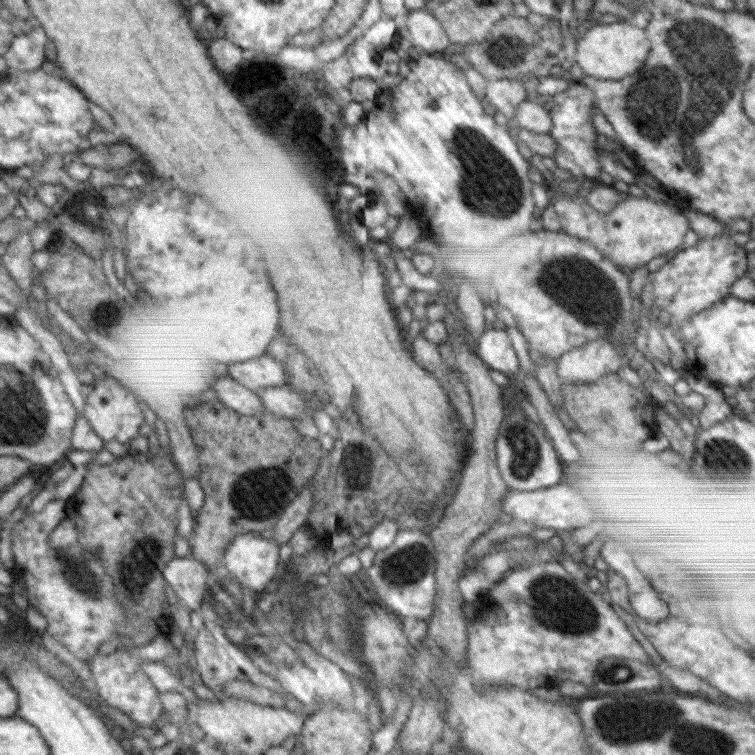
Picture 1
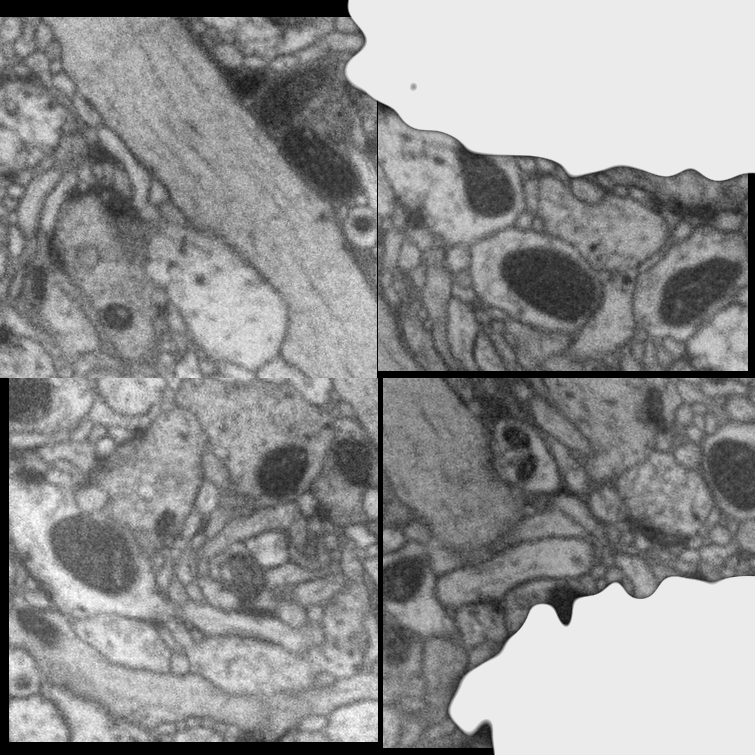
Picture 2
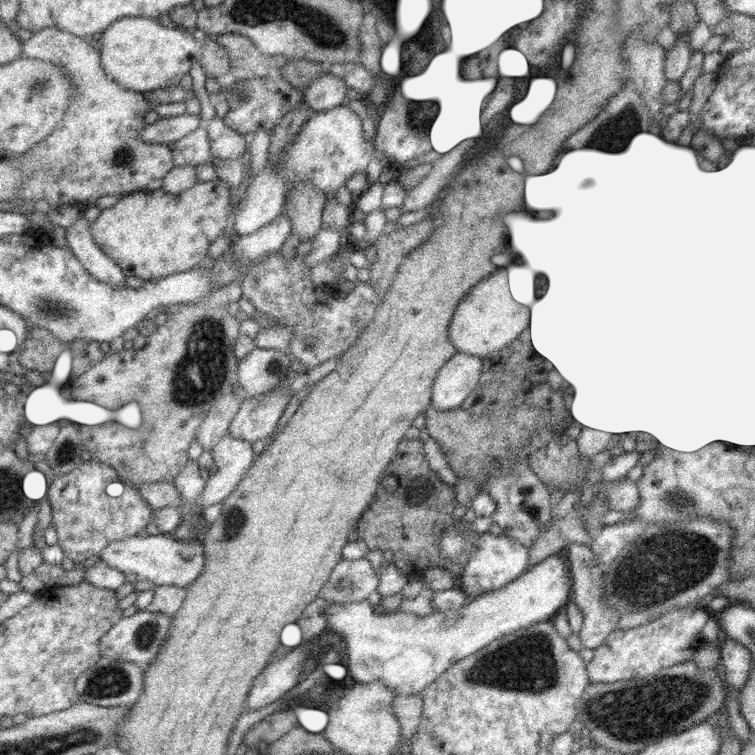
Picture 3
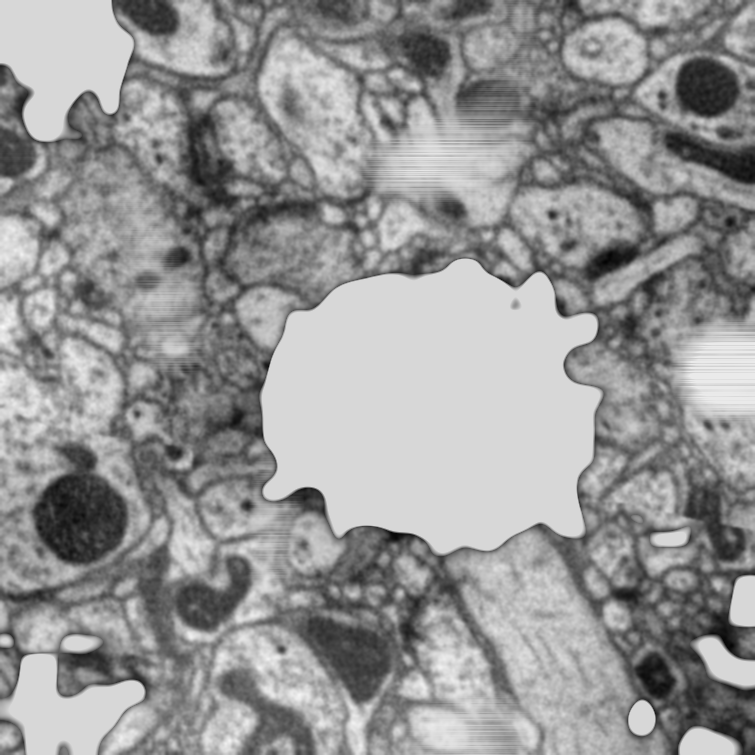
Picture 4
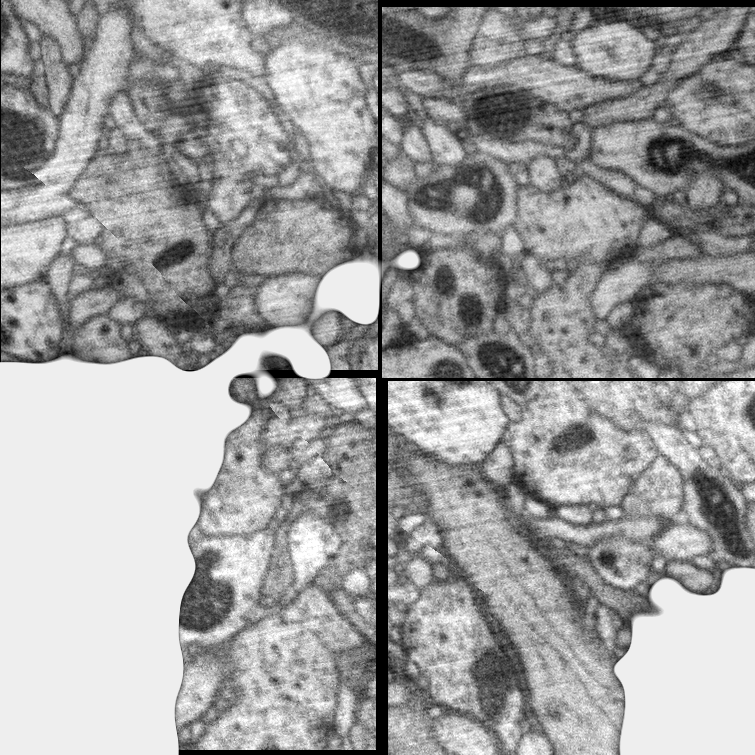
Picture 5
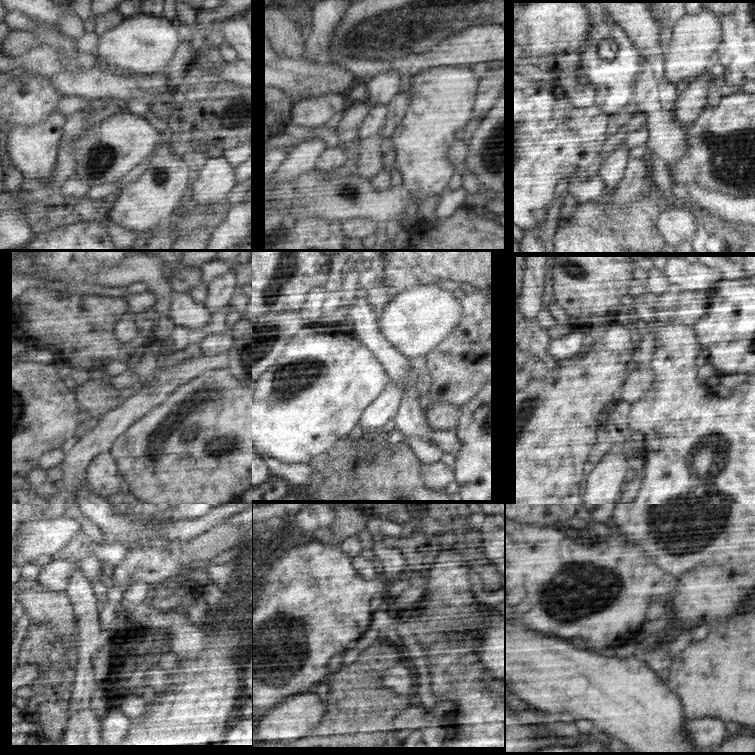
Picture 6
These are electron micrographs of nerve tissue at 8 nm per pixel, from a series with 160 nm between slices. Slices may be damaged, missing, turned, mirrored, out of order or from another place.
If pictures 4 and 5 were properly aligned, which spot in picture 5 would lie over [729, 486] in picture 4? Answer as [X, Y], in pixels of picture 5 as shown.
[742, 485]

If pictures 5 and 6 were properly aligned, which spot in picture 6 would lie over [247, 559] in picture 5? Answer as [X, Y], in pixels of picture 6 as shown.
[514, 554]

